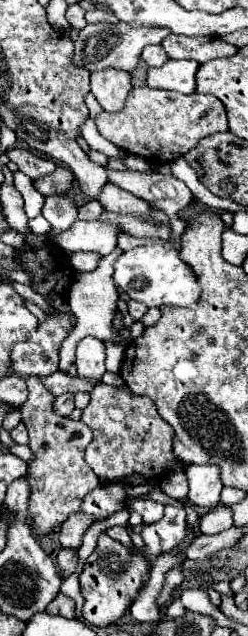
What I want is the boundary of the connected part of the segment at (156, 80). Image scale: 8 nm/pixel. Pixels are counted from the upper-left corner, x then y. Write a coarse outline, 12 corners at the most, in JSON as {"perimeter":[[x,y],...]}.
{"perimeter":[[167,61],[147,73],[151,89],[195,91],[197,61]]}

